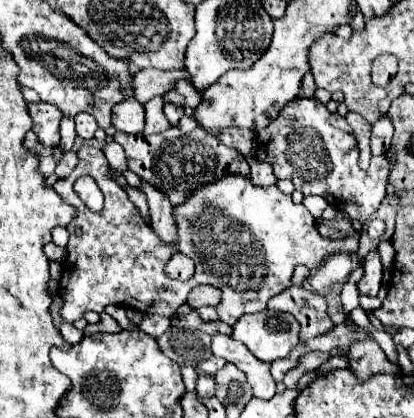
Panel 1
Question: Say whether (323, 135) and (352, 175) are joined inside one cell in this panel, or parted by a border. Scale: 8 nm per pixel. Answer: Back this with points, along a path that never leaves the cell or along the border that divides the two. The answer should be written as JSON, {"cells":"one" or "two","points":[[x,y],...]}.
{"cells":"one","points":[[351,179]]}

